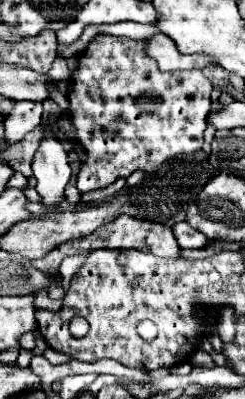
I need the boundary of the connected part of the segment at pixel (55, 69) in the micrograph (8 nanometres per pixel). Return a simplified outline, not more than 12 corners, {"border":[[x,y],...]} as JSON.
{"border":[[57,57],[49,75],[53,81],[67,81],[71,71],[66,60]]}

